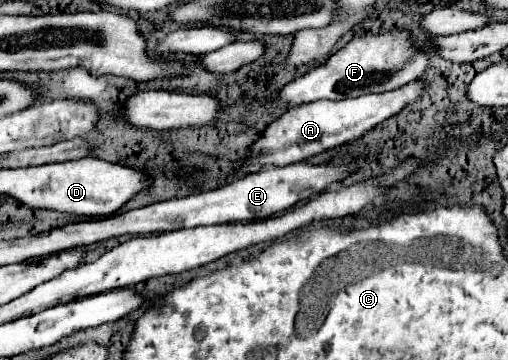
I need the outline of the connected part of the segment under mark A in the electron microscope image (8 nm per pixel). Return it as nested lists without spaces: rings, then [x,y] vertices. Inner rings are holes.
[[[417,79],[413,83],[407,83],[405,87],[399,87],[395,91],[387,91],[387,93],[361,95],[361,97],[343,99],[343,101],[313,101],[309,105],[293,107],[265,129],[261,139],[253,145],[253,153],[245,161],[243,171],[257,173],[267,165],[275,165],[275,167],[293,165],[293,163],[299,163],[325,149],[353,141],[357,137],[361,137],[365,131],[379,125],[381,121],[397,115],[397,111],[401,111],[401,107],[407,107],[409,103],[413,103],[413,99],[417,99],[417,95],[421,95],[421,87],[425,87],[425,81]]]

